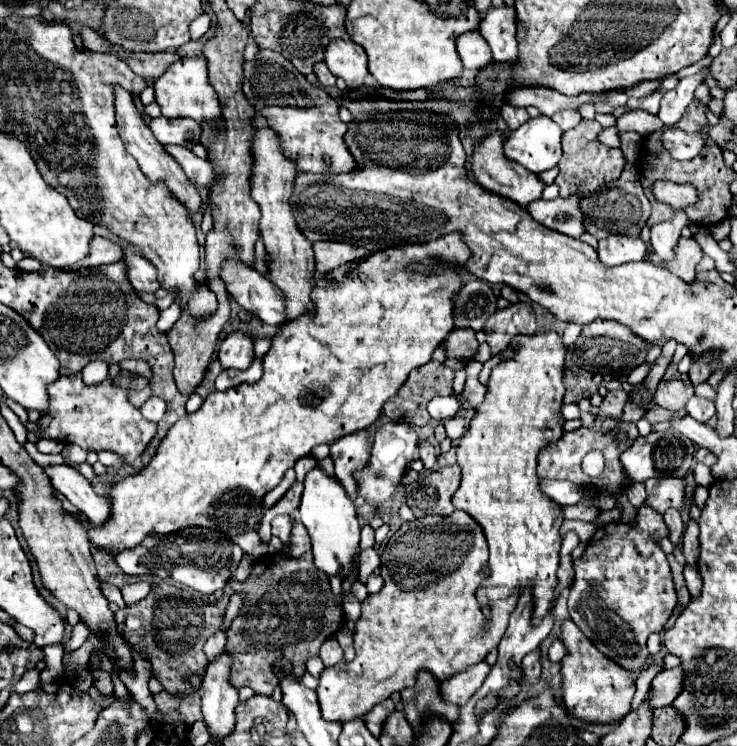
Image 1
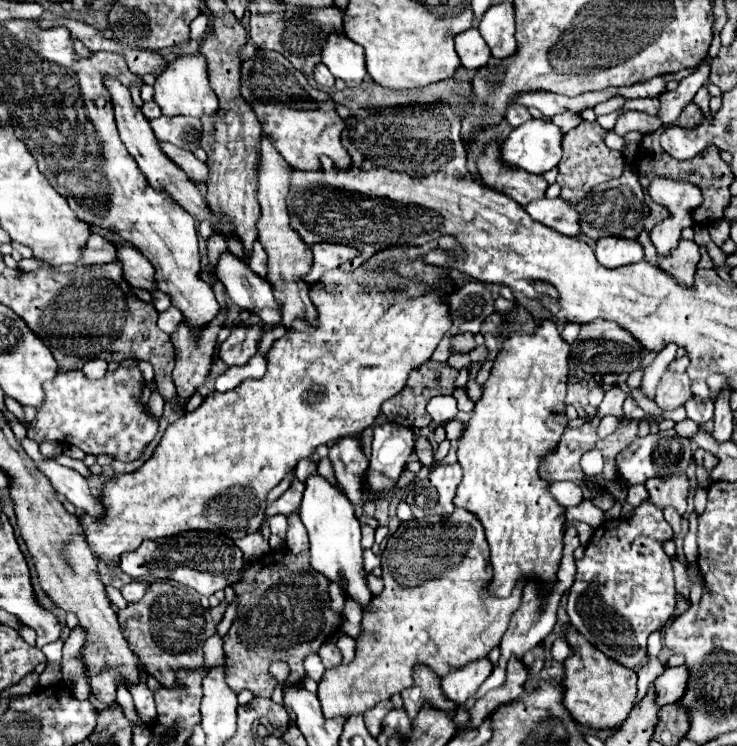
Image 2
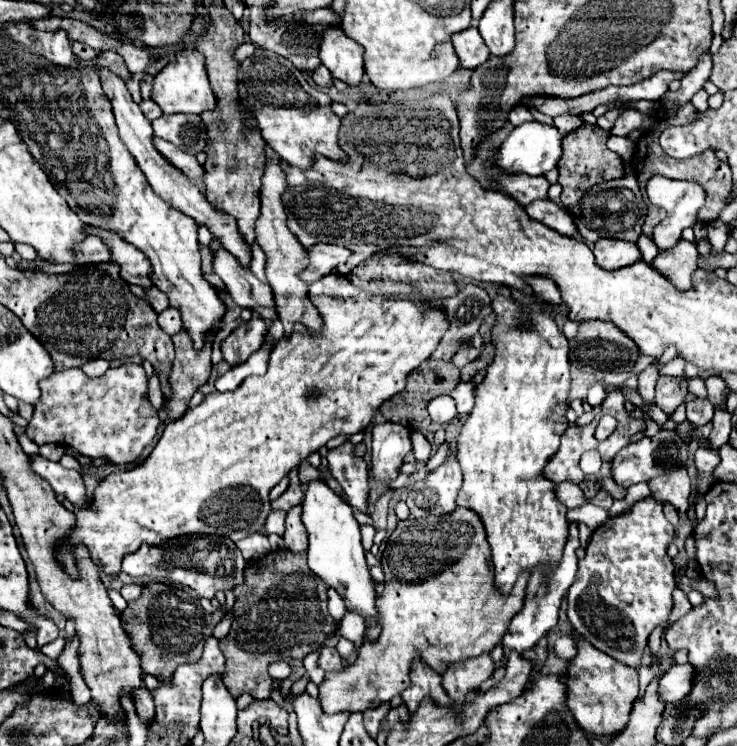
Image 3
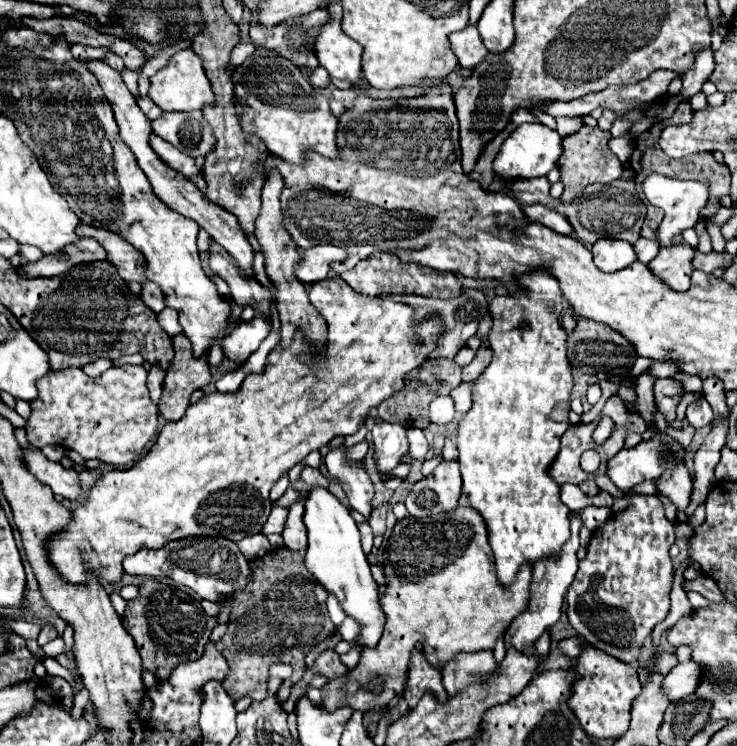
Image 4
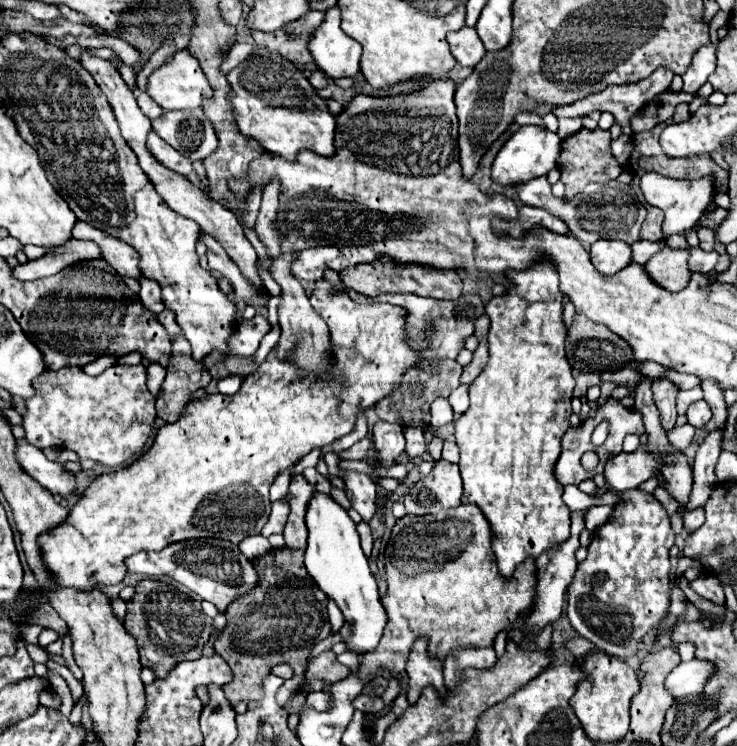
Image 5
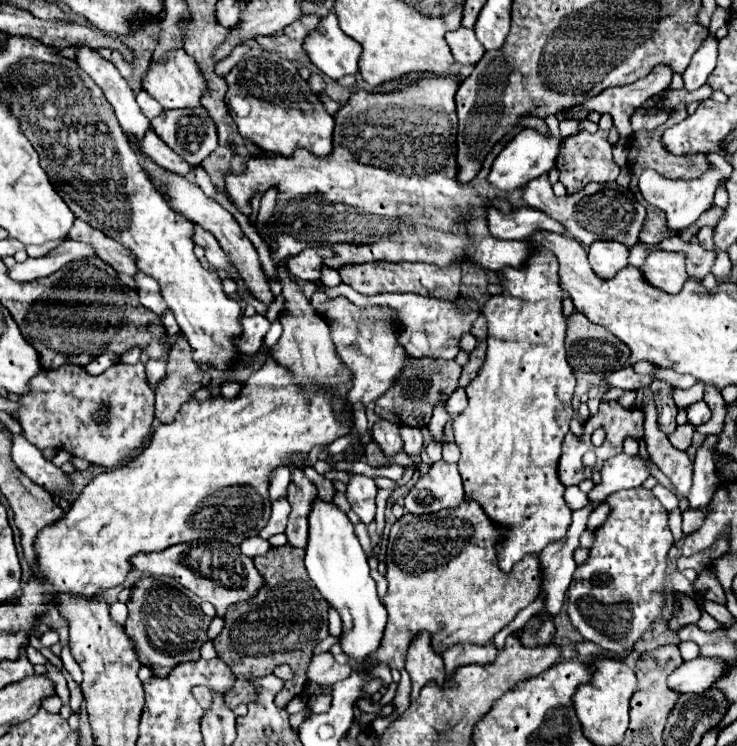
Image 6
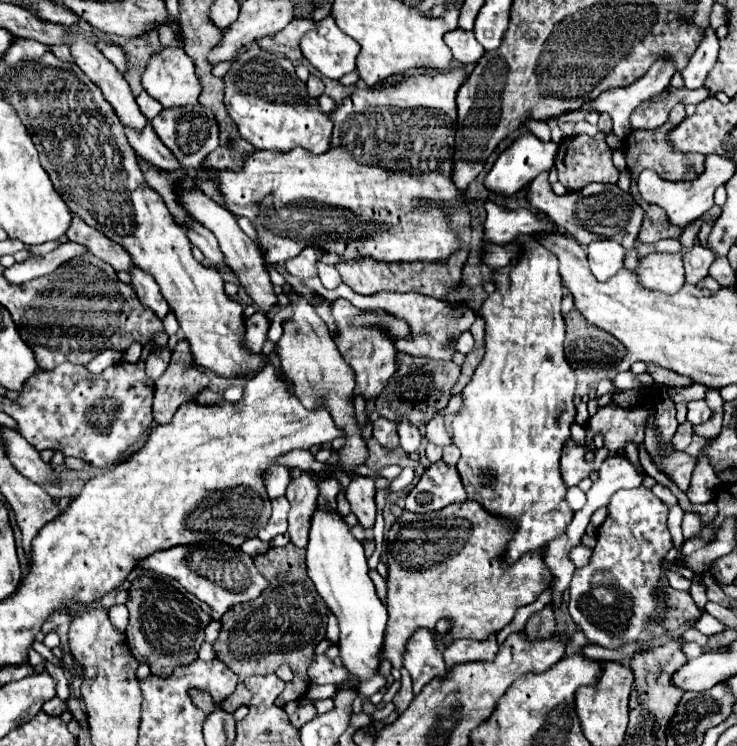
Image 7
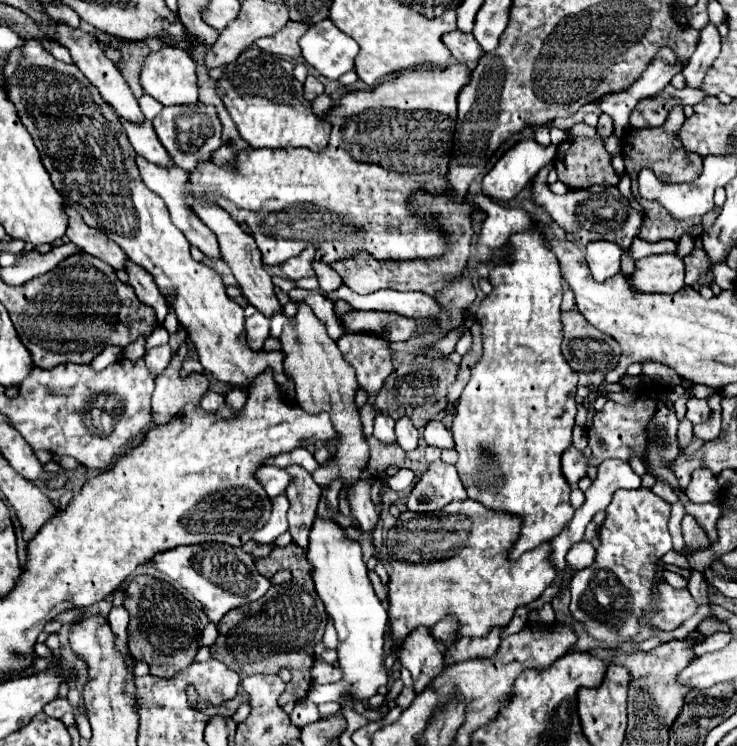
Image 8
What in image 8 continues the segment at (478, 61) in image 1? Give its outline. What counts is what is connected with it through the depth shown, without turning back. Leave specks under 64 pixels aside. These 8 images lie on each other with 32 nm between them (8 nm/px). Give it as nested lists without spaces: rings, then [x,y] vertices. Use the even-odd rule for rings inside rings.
[[[454,30],[454,32],[444,34],[442,42],[446,44],[450,54],[458,62],[472,62],[472,60],[478,60],[482,56],[480,46],[476,44],[476,40],[472,40],[472,34],[464,34],[460,30]]]

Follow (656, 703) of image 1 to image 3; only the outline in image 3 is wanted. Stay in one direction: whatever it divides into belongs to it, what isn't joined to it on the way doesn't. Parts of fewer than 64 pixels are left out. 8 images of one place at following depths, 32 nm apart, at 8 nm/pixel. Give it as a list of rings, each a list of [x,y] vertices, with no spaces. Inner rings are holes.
[[[692,664],[672,666],[660,680],[660,694],[664,696],[666,702],[678,704],[690,694],[694,686],[694,676],[696,676],[696,670],[692,668]]]

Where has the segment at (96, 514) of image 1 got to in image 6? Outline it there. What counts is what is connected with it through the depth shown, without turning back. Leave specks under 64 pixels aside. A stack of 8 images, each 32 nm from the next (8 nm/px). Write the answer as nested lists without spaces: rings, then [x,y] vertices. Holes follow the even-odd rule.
[[[12,434],[12,460],[18,466],[18,470],[22,474],[26,474],[32,482],[52,490],[52,488],[64,488],[68,484],[66,474],[54,466],[52,462],[44,460],[42,452],[32,448],[32,444],[28,444],[28,440],[24,440],[24,436]]]

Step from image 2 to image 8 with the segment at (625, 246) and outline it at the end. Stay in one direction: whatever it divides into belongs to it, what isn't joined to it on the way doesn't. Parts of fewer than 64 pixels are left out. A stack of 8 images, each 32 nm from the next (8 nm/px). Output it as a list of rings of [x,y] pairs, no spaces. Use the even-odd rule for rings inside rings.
[[[608,240],[590,242],[586,246],[586,262],[590,266],[590,272],[594,280],[604,282],[620,272],[620,260],[624,250],[620,250],[618,244],[612,244]]]

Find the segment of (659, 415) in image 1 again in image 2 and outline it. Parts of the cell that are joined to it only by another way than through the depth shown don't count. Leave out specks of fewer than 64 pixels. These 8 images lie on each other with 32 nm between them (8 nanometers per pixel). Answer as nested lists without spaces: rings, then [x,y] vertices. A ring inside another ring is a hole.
[[[679,407],[674,411],[664,411],[662,417],[651,417],[652,421],[660,423],[663,419],[672,420],[674,422],[680,422],[687,418],[685,407]]]

